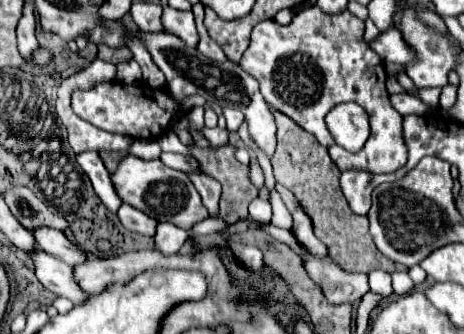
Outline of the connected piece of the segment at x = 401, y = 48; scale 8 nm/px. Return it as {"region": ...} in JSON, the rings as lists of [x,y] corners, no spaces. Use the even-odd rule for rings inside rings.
{"region":[[[387,29],[377,41],[373,41],[369,47],[373,47],[373,51],[383,59],[383,61],[391,61],[391,63],[401,63],[407,65],[415,59],[413,49],[405,43],[405,39],[401,37],[401,33],[397,29]]]}

